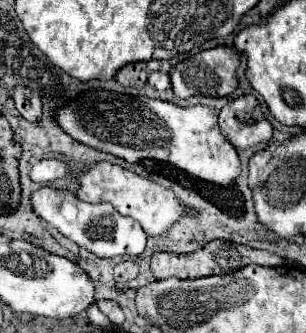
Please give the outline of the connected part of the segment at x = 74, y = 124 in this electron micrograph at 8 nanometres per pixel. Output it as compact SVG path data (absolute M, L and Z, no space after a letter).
M85 91L81 99L61 107L55 113L55 121L79 143L111 153L127 163L155 159L169 163L195 179L229 187L241 175L241 161L235 147L221 135L217 115L217 109L203 105L177 107L169 101L149 97L131 97L113 91Z

